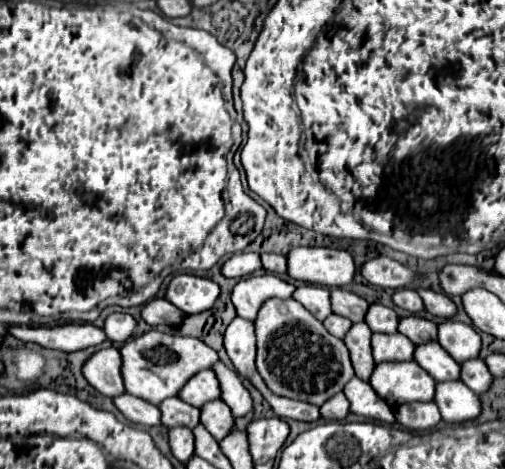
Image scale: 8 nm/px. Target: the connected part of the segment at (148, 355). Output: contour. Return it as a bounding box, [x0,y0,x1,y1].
[121,330,219,404]

